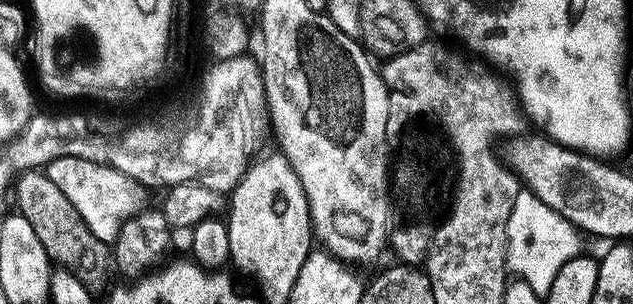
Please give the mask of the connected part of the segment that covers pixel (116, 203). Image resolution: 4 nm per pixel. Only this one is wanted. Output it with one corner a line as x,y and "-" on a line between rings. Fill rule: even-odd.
58,157
46,166
51,181
70,199
74,208
89,226
90,233
104,243
115,244
126,220
141,210
142,187
118,169
83,160
81,157

